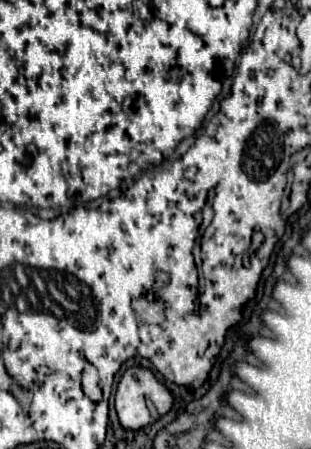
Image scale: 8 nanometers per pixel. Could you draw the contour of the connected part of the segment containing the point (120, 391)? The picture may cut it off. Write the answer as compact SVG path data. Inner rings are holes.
M132 367L128 369L120 383L118 383L118 389L116 389L116 413L118 413L118 421L124 429L132 429L132 431L138 431L138 429L144 429L148 425L152 425L156 419L160 419L162 415L166 415L170 411L174 403L174 397L170 395L170 391L160 385L156 381L156 377L152 375L152 371L144 369L144 367Z

